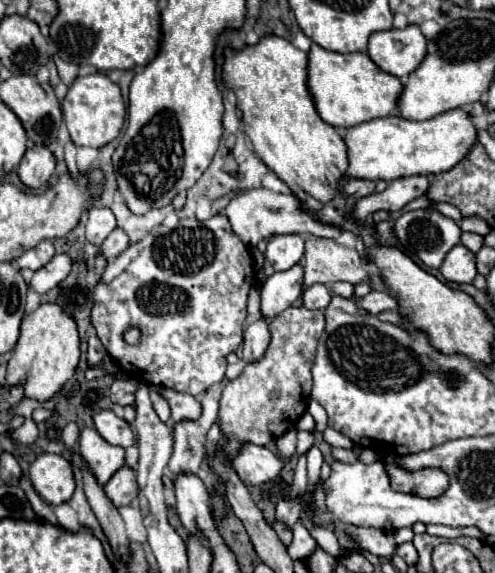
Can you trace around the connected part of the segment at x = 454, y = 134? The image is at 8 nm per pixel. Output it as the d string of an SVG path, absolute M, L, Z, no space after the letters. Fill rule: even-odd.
M453 109L425 121L407 121L399 115L377 117L349 127L343 139L349 157L345 177L393 181L409 175L435 175L449 171L459 159L463 159L463 155L467 155L471 143L477 141L477 135L471 117L461 109Z

